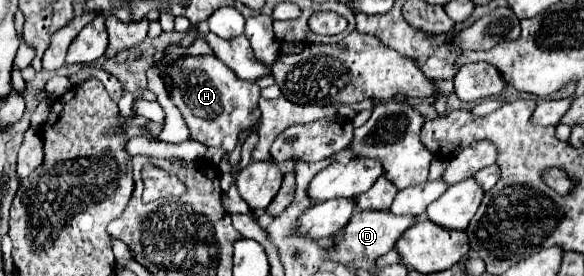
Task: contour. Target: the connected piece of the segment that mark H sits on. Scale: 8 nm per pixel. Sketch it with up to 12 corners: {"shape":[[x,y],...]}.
{"shape":[[215,57],[177,59],[171,99],[191,137],[231,153],[259,85]]}

